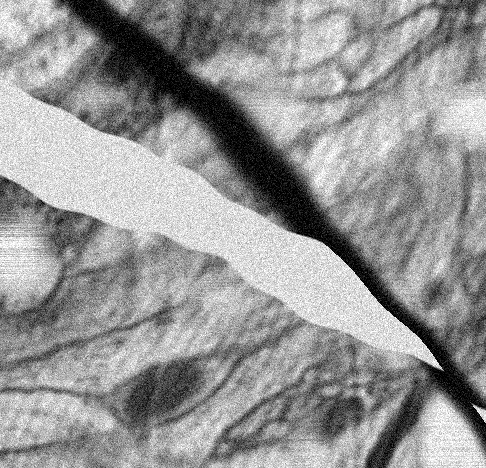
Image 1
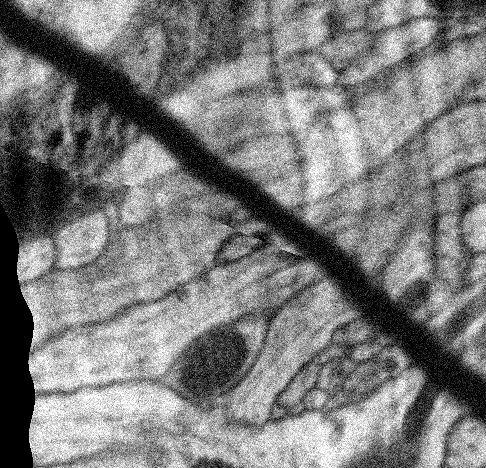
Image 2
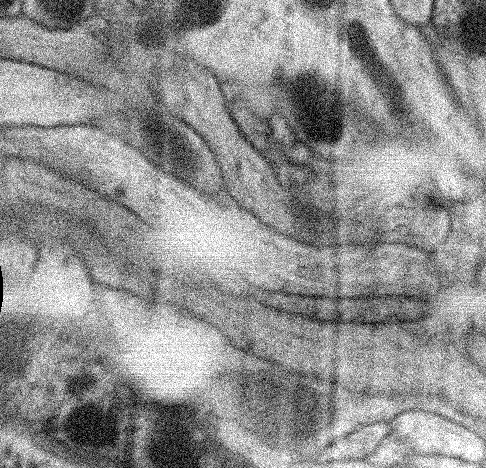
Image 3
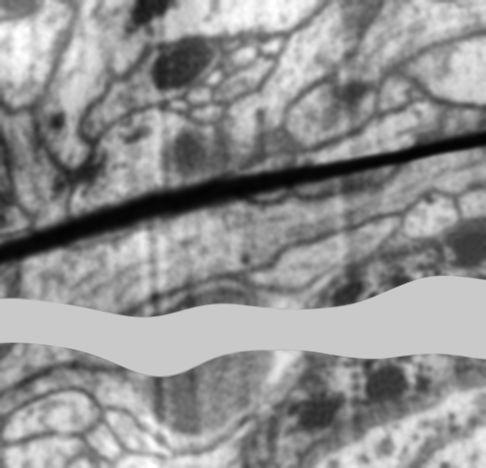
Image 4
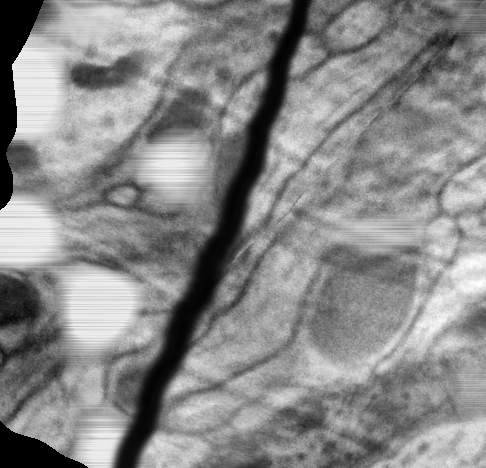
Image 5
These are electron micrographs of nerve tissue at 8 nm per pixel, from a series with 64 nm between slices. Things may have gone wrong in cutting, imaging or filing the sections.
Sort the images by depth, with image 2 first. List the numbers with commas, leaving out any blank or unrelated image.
2, 1, 3, 4, 5

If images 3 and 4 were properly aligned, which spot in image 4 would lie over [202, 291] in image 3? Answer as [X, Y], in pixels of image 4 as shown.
[301, 209]

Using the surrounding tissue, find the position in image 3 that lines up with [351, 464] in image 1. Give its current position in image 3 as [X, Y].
[334, 42]

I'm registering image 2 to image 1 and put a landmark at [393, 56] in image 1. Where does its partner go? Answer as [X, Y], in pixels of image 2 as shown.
[382, 61]

